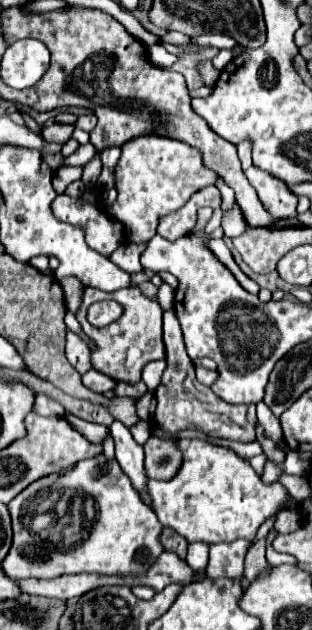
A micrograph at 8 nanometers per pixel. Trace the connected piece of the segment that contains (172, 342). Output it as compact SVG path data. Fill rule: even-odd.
M172 309L163 313L163 341L164 347L166 347L166 363L168 365L164 369L160 385L156 387L156 399L158 399L158 407L154 413L156 425L166 429L168 433L174 433L180 429L196 429L196 431L210 433L212 437L224 437L224 439L236 439L236 441L254 441L254 423L256 423L254 407L230 405L196 381L194 365L192 365L192 359L188 357L188 353L184 349L180 323L176 319L176 311L172 311ZM182 403L188 403L190 411L188 409L184 411Z

